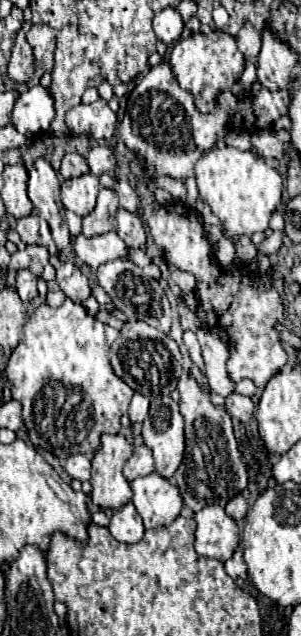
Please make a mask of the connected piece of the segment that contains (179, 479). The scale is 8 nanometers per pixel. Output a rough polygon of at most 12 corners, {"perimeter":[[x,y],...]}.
{"perimeter":[[179,381],[185,507],[225,507],[247,487],[231,417]]}

